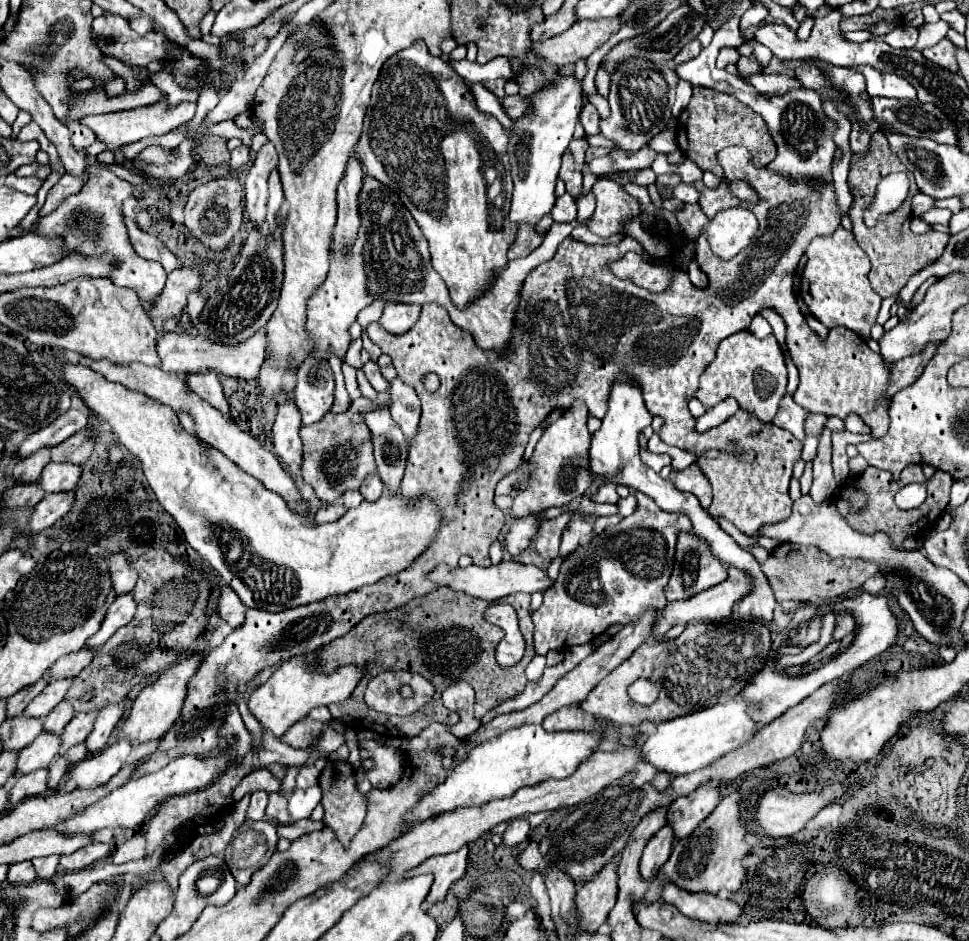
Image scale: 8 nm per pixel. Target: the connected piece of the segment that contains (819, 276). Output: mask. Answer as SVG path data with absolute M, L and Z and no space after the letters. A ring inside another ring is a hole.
M838 227L832 235L816 237L808 245L808 263L802 273L798 295L808 305L810 313L824 323L826 327L850 327L856 331L864 341L870 339L870 327L876 323L876 315L880 311L882 299L878 293L870 287L868 271L870 261L866 253L858 247L852 233L848 233L844 227ZM832 309L838 309L836 317L832 317Z

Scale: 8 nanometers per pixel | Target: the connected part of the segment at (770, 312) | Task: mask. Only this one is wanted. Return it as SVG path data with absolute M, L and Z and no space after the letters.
M763 309L760 314L767 319L769 324L772 327L772 333L774 333L774 337L778 339L778 343L782 349L786 347L785 338L786 338L786 325L782 319L782 317L774 311L774 309Z

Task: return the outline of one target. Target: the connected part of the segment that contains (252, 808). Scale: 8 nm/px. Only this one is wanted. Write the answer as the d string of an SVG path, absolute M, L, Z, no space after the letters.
M254 791L252 801L248 805L248 811L246 811L246 819L252 819L252 821L264 819L266 803L268 803L268 793L266 791Z

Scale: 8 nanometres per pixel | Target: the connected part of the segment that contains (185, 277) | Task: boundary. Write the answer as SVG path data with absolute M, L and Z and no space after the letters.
M176 269L168 273L166 285L160 291L160 297L152 301L152 305L144 305L148 317L152 321L156 319L168 319L168 317L178 317L188 301L190 291L198 291L202 283L202 273L198 269Z

